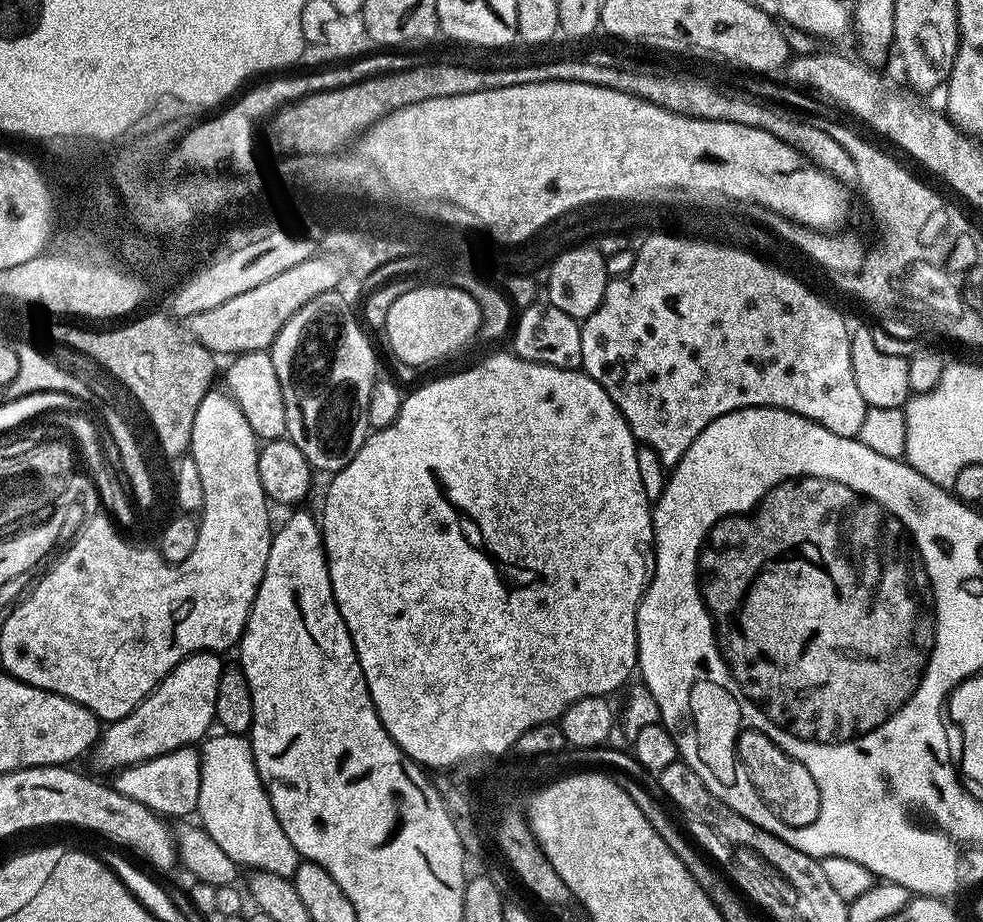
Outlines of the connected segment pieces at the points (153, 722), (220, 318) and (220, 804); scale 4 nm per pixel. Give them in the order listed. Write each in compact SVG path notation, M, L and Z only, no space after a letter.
M196 652L188 656L159 684L154 691L140 703L137 708L130 710L126 718L111 721L101 731L100 739L91 749L90 757L100 768L119 770L132 764L141 764L147 760L158 758L162 754L170 754L179 748L191 748L199 745L213 731L216 718L216 703L218 702L218 678L224 673L226 664L214 652Z
M336 252L316 254L260 286L226 300L216 308L190 315L183 319L182 326L187 335L206 346L216 356L265 351L271 347L282 326L298 309L320 293L335 291L348 275L348 263L343 255Z
M221 731L220 736L216 735L209 735L198 748L202 786L198 786L198 806L195 815L200 816L199 827L203 828L206 834L210 834L210 838L214 838L214 842L218 842L218 846L222 846L222 850L226 850L226 854L230 854L230 858L238 866L244 867L245 864L248 870L291 878L301 864L302 857L294 850L290 838L286 838L286 830L282 830L278 814L274 814L274 806L270 806L270 798L262 786L262 778L254 762L251 739L247 735L235 732Z

